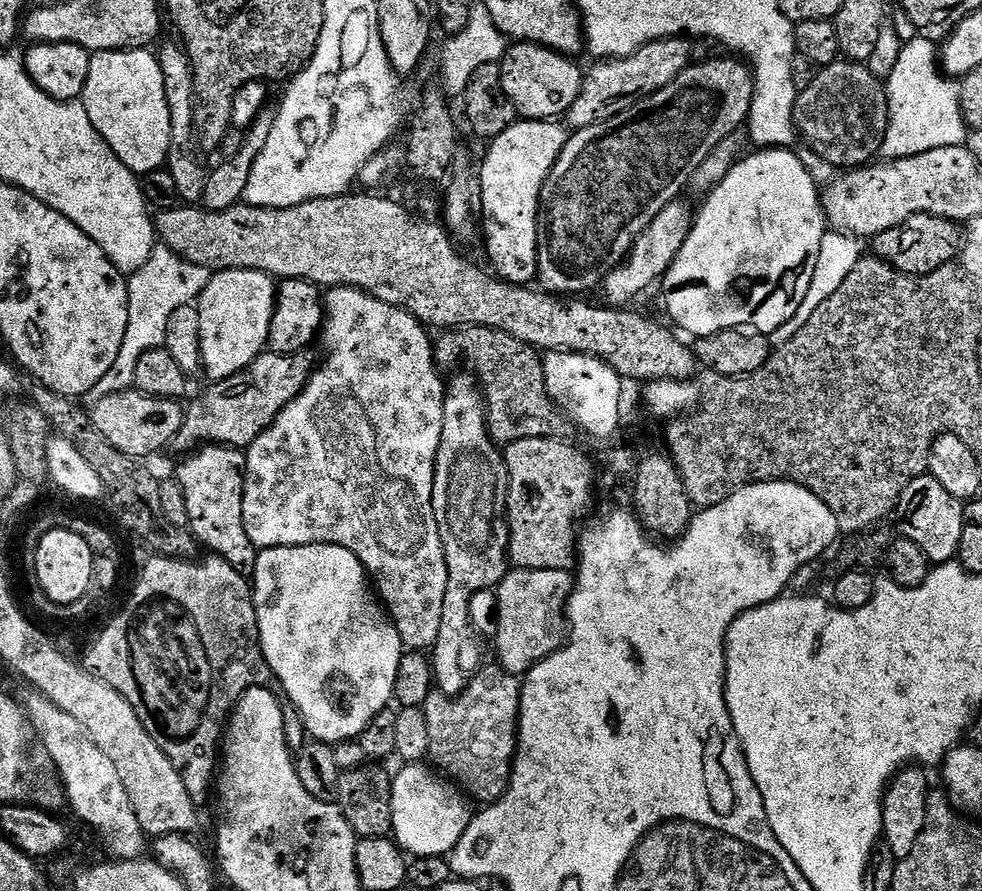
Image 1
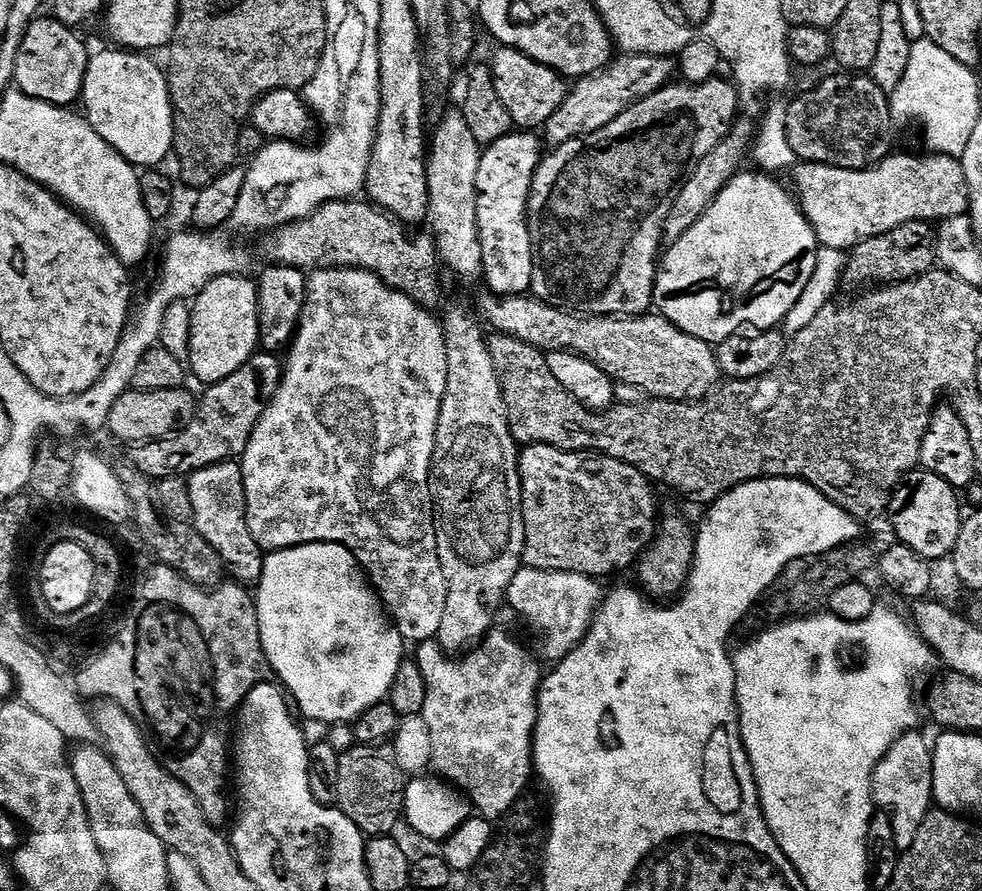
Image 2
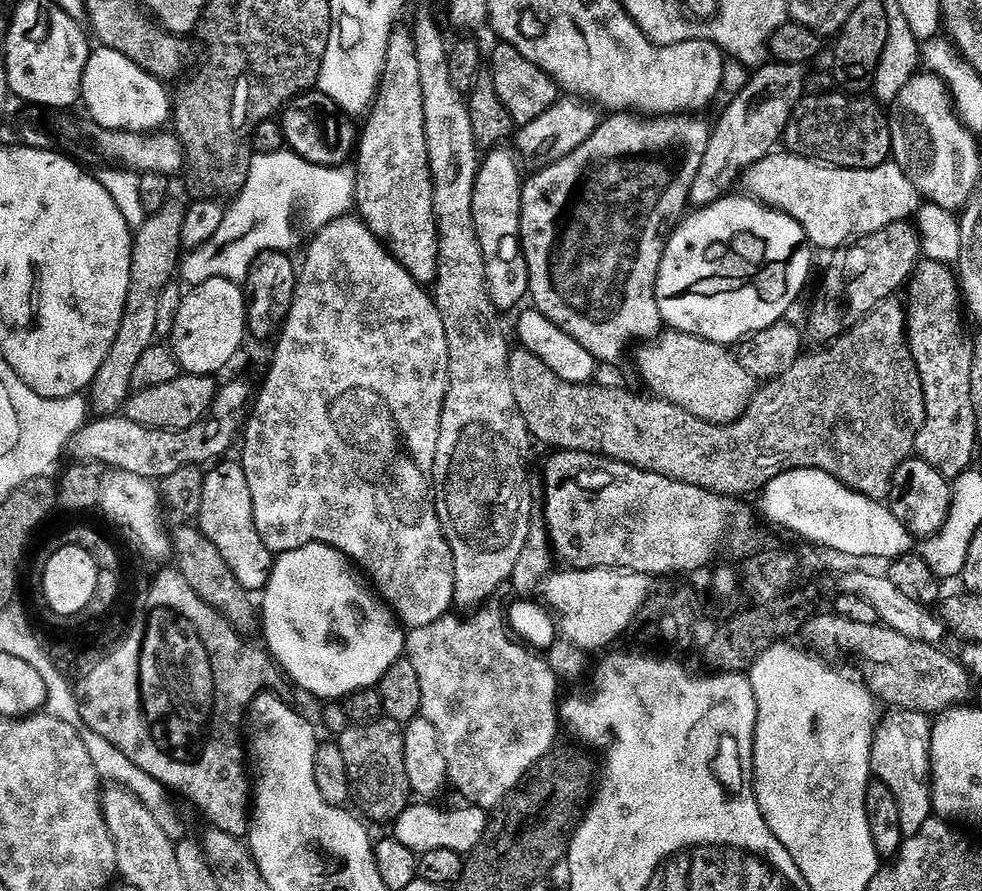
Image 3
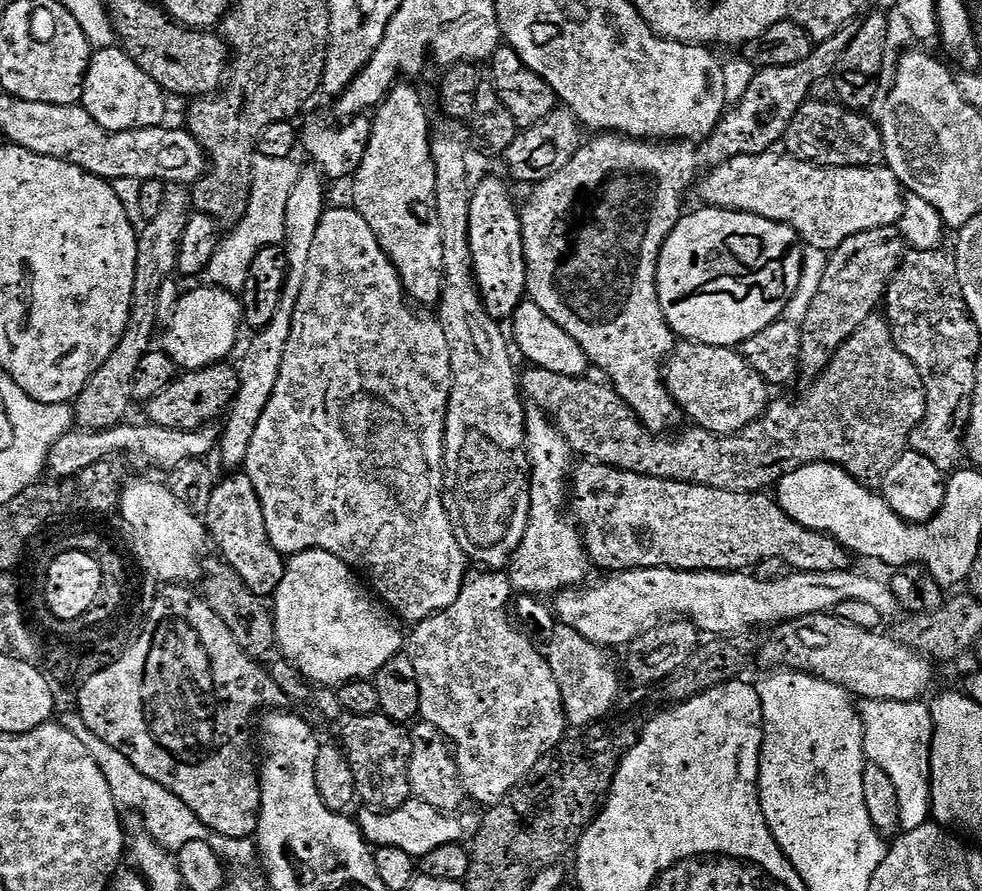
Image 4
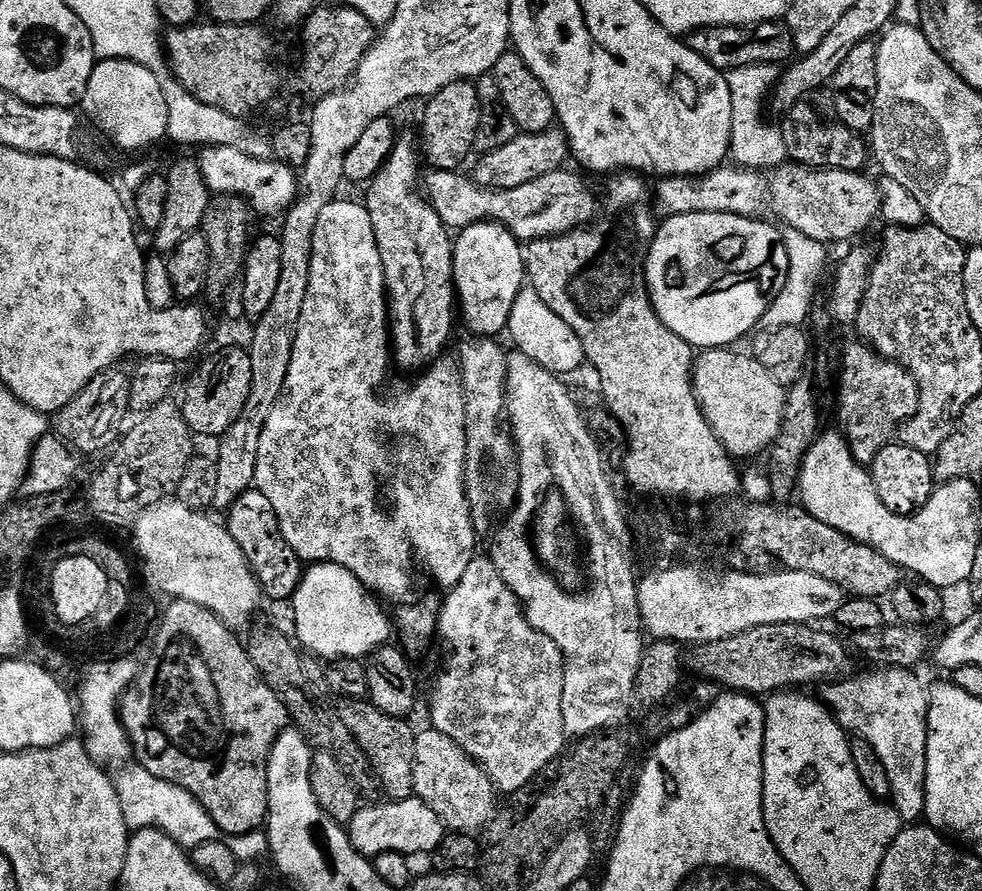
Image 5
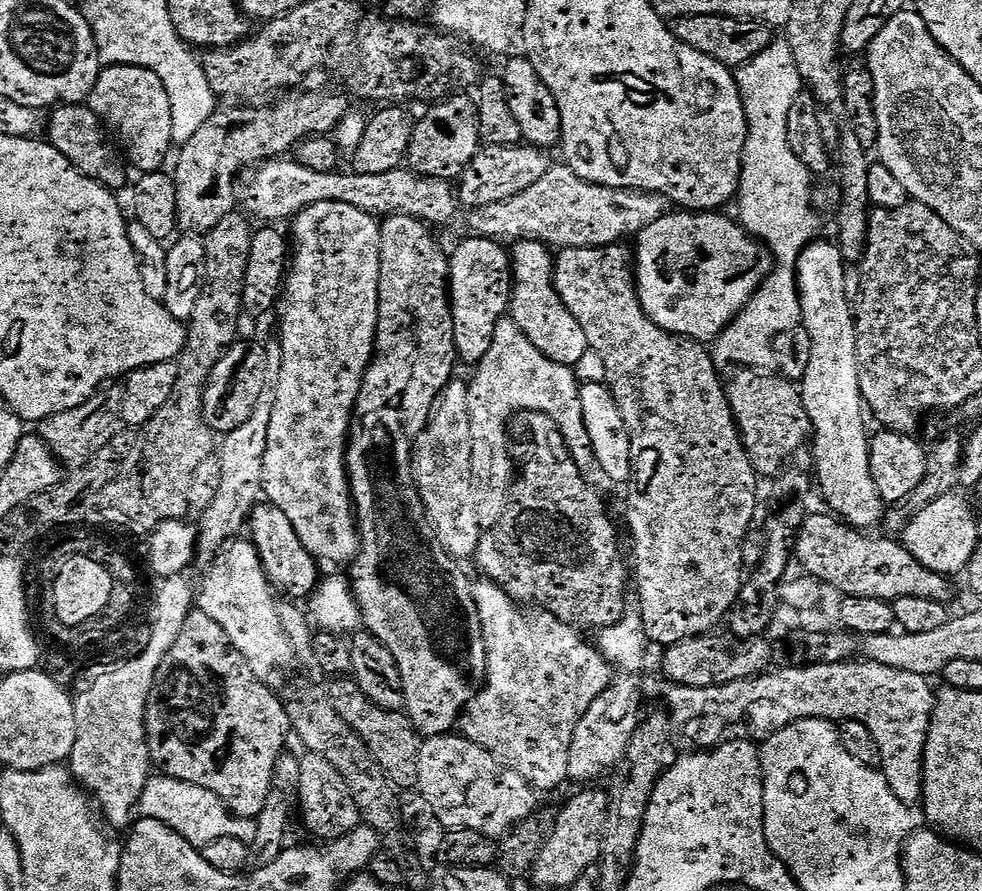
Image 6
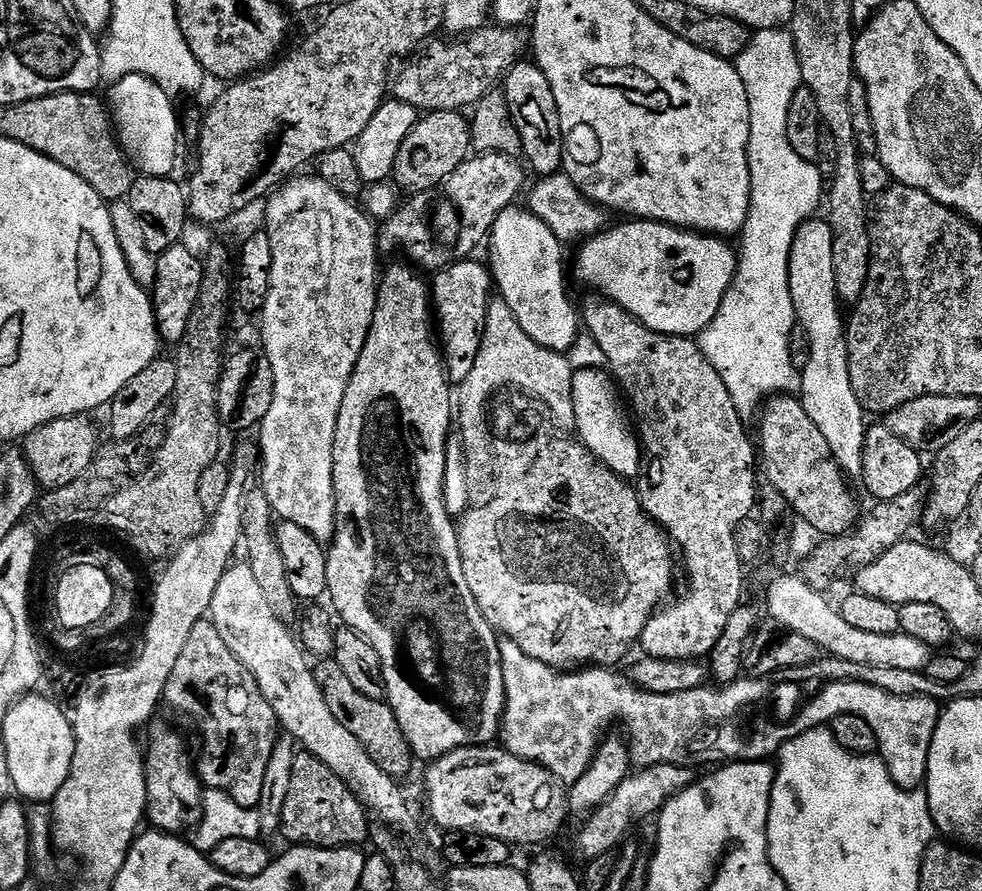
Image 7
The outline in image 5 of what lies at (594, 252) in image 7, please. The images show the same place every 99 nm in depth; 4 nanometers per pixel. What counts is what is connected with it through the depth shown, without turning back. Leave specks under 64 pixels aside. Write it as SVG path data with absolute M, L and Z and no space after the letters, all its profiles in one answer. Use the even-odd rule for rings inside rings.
M729 212L667 217L657 227L648 261L644 263L648 294L660 321L696 350L728 348L748 331L751 333L763 321L774 298L782 294L790 270L784 235L775 223L772 224L767 224L764 218L735 216Z

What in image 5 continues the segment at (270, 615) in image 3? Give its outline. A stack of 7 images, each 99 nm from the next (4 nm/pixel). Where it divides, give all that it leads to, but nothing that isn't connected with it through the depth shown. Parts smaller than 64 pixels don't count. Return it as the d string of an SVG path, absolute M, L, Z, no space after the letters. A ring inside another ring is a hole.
M312 564L305 571L302 582L290 601L292 616L296 619L295 639L301 649L307 650L324 662L367 658L376 649L385 647L391 641L388 639L393 639L394 636L393 621L389 613L388 616L384 613L383 606L385 607L373 593L368 591L368 587L362 581L354 578L354 574L350 574L350 570L337 564Z

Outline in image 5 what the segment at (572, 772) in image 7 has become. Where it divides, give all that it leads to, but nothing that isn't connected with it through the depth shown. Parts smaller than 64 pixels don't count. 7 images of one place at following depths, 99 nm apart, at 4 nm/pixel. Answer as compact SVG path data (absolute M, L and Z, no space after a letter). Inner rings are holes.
M477 554L472 557L470 566L466 566L465 572L459 582L443 597L440 610L440 626L438 629L438 648L448 655L448 661L444 669L432 680L432 689L428 692L428 712L432 715L431 727L435 731L446 734L446 738L453 740L470 758L474 758L484 767L485 774L490 777L501 793L511 794L517 792L522 785L529 784L539 772L550 762L554 762L566 748L566 737L563 730L562 720L562 694L563 694L563 655L554 646L546 634L542 634L534 626L530 626L528 617L521 605L520 600L508 589L506 582L498 574L498 566L487 555Z

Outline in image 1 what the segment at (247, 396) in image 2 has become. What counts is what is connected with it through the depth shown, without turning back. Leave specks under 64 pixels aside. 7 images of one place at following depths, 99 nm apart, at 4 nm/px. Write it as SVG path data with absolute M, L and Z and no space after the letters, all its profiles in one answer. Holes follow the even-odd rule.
M265 350L253 364L246 366L238 374L209 383L209 388L193 402L192 408L190 404L187 409L182 430L178 430L178 434L172 439L171 447L177 448L180 454L188 454L210 444L227 444L230 448L247 449L249 444L253 444L272 425L274 418L278 418L278 414L282 414L282 410L286 410L286 406L290 406L290 402L294 402L298 394L302 394L306 382L318 367L318 356L316 360L314 353L315 351L305 350L292 352L287 356L281 352Z

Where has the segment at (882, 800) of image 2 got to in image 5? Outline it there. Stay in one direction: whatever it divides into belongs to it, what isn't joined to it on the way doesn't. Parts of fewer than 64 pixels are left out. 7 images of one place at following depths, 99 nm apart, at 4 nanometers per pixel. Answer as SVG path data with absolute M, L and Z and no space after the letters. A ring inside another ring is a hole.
M884 668L883 670L868 670L872 672L864 672L861 676L857 674L849 675L847 678L834 680L823 685L822 695L823 703L827 704L829 712L836 717L841 728L853 737L870 742L870 746L874 746L874 751L878 753L878 758L882 758L882 766L886 766L886 774L890 774L890 786L892 787L892 795L890 797L891 807L896 809L896 813L900 816L901 821L916 822L924 815L924 807L926 806L926 758L928 757L928 690L929 685L923 684L916 677L915 671L907 668Z

